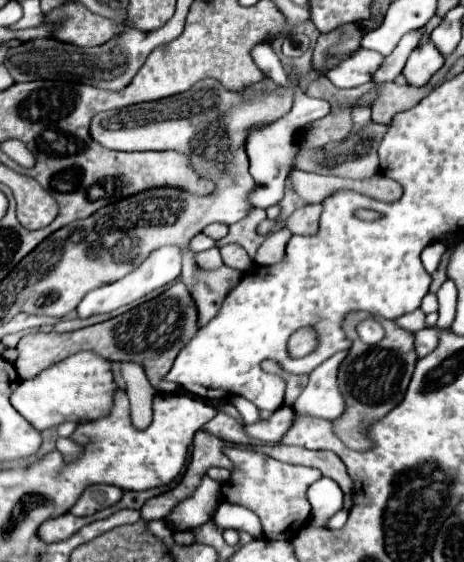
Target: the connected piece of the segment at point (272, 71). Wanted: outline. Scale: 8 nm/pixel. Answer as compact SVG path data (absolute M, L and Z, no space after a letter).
M271 43L256 45L251 51L251 56L259 69L279 86L289 87L289 79L286 72L273 50Z

